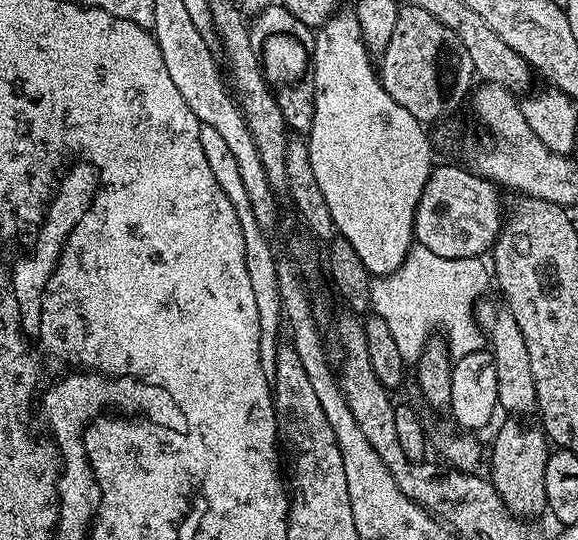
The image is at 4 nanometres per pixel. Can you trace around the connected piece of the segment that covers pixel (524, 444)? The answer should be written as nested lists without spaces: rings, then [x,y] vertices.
[[[506,418],[499,426],[498,433],[494,436],[494,446],[488,450],[488,479],[496,486],[496,494],[500,494],[504,506],[508,506],[510,513],[523,518],[538,518],[534,516],[547,511],[544,466],[548,466],[552,445],[541,427],[529,428],[518,420],[521,419]]]

